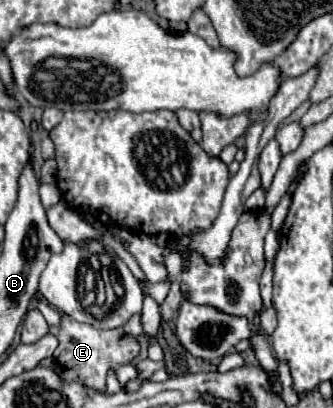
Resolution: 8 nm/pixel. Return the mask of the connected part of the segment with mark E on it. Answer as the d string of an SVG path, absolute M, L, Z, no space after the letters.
M63 314L59 326L51 326L49 332L57 336L59 346L55 348L53 356L47 360L41 360L41 366L47 366L55 370L63 380L79 380L81 384L95 388L99 392L105 392L105 378L109 370L117 370L123 364L129 364L141 350L139 346L139 336L143 336L143 324L141 324L141 314L131 316L127 324L113 328L113 330L97 330L91 324L81 324L73 320L71 316Z

